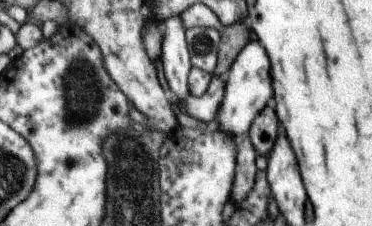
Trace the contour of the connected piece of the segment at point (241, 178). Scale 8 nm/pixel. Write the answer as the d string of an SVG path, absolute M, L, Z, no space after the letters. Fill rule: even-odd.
M247 135L240 137L236 147L236 168L230 200L236 207L242 199L252 190L255 183L255 174L258 170L255 165L257 154Z

